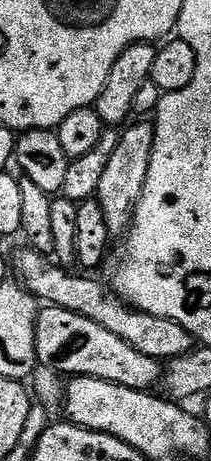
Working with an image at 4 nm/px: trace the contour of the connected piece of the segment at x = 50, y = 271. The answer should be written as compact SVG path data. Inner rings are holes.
M31 249L23 250L16 255L19 282L27 287L28 292L36 296L41 304L70 309L70 313L90 317L90 321L98 321L102 329L110 329L110 333L118 333L118 337L134 345L138 353L146 353L148 357L161 361L177 359L189 355L194 350L192 334L182 325L178 325L178 321L170 321L166 317L154 317L145 311L135 310L113 288L112 292L106 284L92 279L96 277L85 277L83 274L67 275L64 272L67 270L49 256L40 255Z

